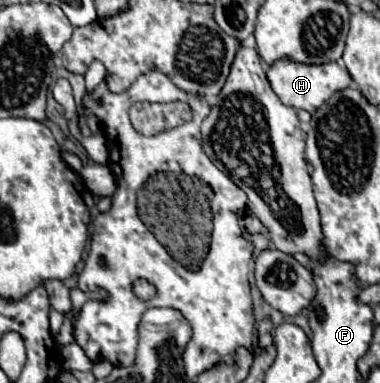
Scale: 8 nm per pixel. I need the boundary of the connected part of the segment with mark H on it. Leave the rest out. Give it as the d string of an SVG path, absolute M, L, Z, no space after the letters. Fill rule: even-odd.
M277 60L277 64L267 66L267 80L273 88L273 92L279 96L279 100L295 110L303 108L307 112L315 112L325 100L331 98L333 92L343 90L353 84L353 78L349 76L347 68L339 62L329 64L297 64L293 60Z

